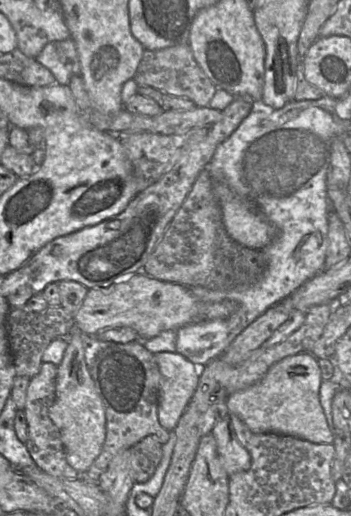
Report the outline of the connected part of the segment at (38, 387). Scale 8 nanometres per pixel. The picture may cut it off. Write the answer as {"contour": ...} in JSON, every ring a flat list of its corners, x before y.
{"contour":[[43,362,38,374,30,380,24,407,28,425,28,436,25,445,35,465,47,474,69,479,82,478,81,474,68,464,60,431,49,417,49,409,56,398,57,369,58,365]]}

